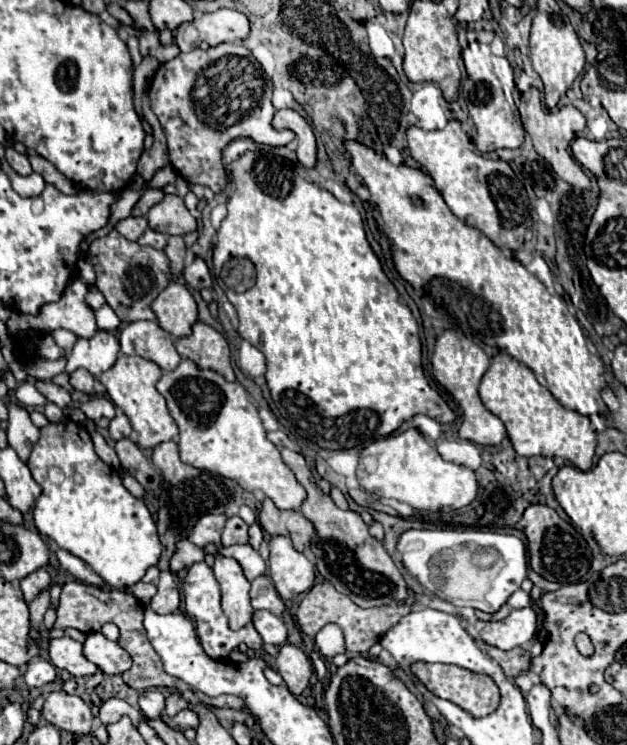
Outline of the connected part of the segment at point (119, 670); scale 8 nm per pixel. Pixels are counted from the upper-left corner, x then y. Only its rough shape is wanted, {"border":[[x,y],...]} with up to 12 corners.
{"border":[[89,633],[83,655],[105,675],[123,675],[131,657],[101,633]]}

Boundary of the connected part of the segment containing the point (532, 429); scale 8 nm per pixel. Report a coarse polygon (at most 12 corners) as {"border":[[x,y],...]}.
{"border":[[503,351],[483,405],[519,455],[591,469],[597,433]]}

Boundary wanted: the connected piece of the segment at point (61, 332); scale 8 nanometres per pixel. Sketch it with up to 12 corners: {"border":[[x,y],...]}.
{"border":[[67,329],[53,333],[57,345],[65,351],[73,349],[75,333]]}

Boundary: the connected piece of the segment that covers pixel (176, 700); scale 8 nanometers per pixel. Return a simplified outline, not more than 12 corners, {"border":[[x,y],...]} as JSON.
{"border":[[171,693],[165,703],[165,715],[175,717],[187,703],[181,695]]}

